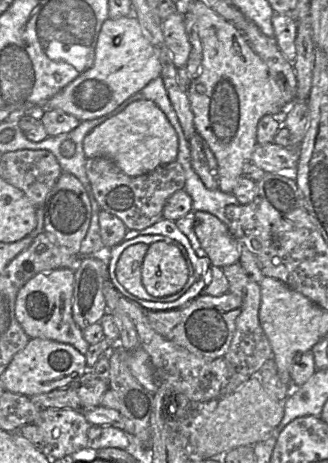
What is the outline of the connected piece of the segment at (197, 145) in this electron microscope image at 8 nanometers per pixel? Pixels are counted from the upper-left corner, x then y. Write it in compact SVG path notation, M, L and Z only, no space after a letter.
M197 132L188 140L191 154L191 165L211 190L219 188L219 169L216 157L207 142Z

